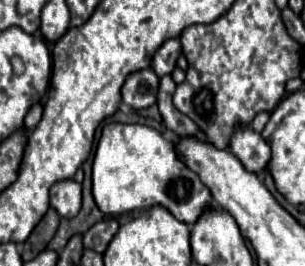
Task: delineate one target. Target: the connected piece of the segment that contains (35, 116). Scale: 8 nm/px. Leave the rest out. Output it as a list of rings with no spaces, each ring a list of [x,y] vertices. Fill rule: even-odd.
[[[33,105],[33,107],[29,109],[29,113],[27,113],[27,117],[25,117],[25,125],[23,125],[25,131],[35,129],[35,125],[41,121],[41,111],[43,111],[41,105]]]

